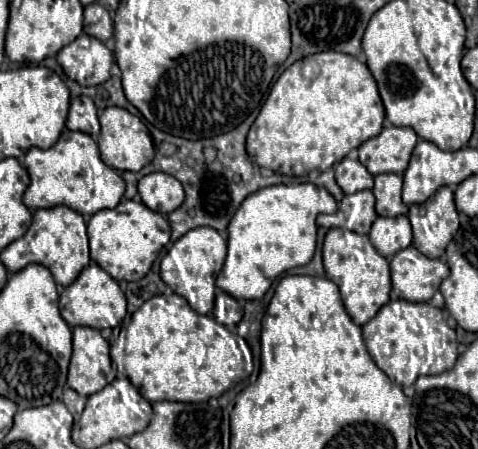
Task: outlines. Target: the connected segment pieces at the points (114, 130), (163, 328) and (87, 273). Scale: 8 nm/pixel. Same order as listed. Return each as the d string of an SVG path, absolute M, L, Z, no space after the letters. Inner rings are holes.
M107 107L99 116L100 134L97 140L101 159L117 171L141 171L155 156L155 144L145 123L121 107Z
M155 295L145 301L131 317L128 327L122 328L117 341L110 347L110 357L117 369L117 376L128 377L137 391L147 401L183 401L199 403L211 397L219 397L240 380L248 378L254 369L253 353L249 343L225 325L217 323L211 315L195 313L189 303L177 295Z
M89 263L89 267L85 267L81 275L69 287L65 287L59 297L61 317L69 327L77 327L77 325L87 325L93 329L117 327L127 313L125 307L127 307L127 301L117 281L111 279L111 275L107 275L97 263Z

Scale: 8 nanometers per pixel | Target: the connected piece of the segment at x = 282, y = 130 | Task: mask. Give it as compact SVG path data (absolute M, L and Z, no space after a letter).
M323 51L285 69L247 135L249 159L281 175L327 171L351 149L383 129L385 109L367 65L351 55Z

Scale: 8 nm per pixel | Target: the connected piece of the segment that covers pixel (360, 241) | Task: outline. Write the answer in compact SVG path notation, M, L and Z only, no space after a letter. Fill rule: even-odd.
M329 229L323 241L323 267L327 279L331 279L339 287L343 305L357 325L367 323L367 319L371 319L379 311L379 307L383 307L383 303L389 301L389 263L383 255L375 251L367 235L359 235L347 229Z

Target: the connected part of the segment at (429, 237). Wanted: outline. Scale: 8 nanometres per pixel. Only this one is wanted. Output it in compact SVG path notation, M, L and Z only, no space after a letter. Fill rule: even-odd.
M441 187L431 199L409 209L413 225L413 247L431 259L445 253L447 243L459 229L459 215L453 201L453 191Z

